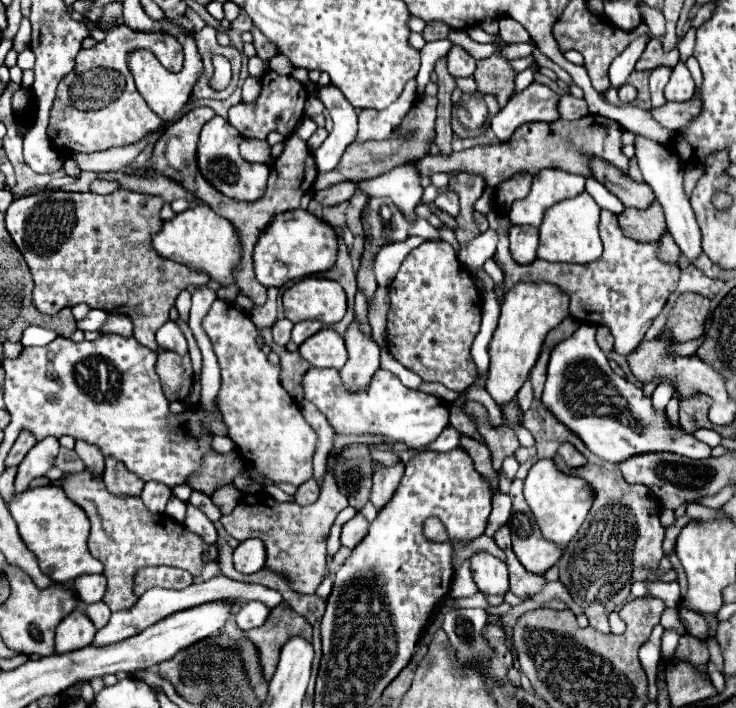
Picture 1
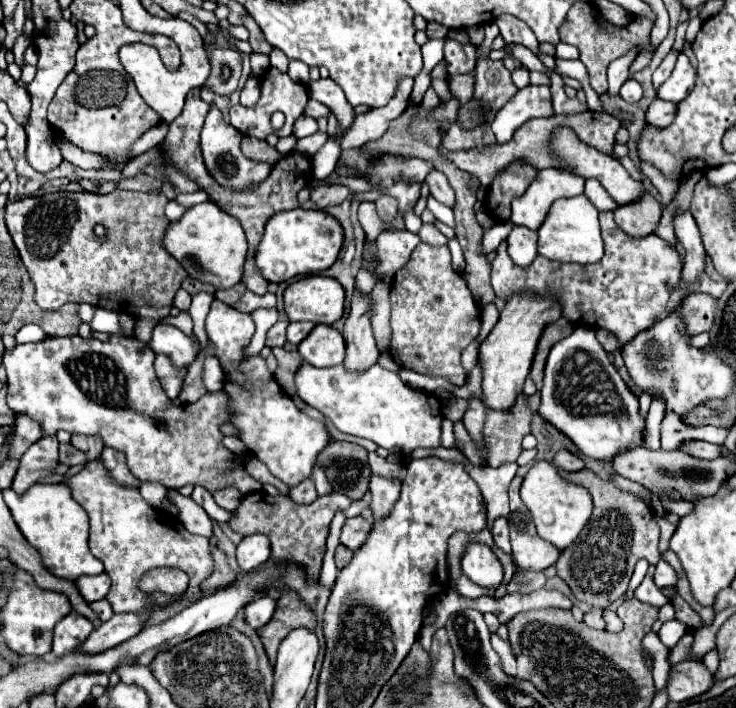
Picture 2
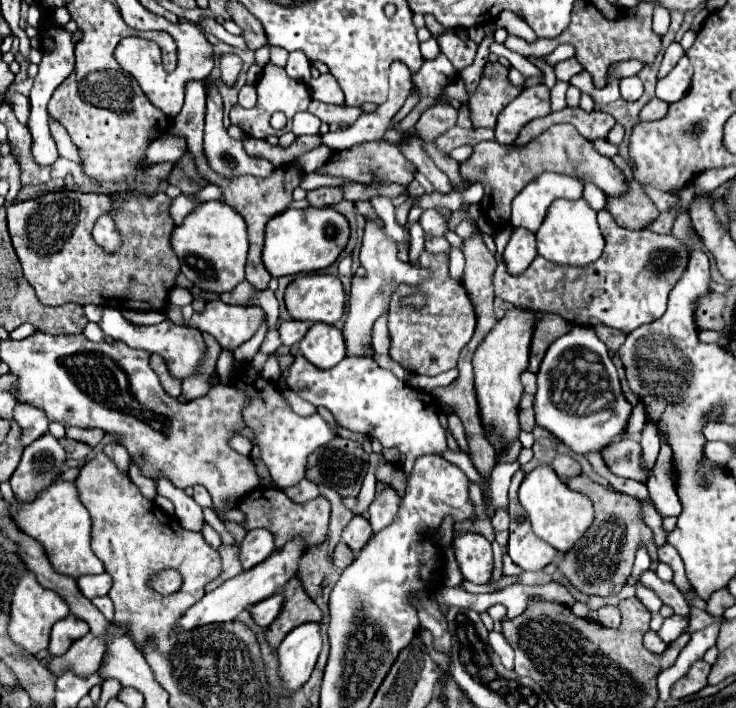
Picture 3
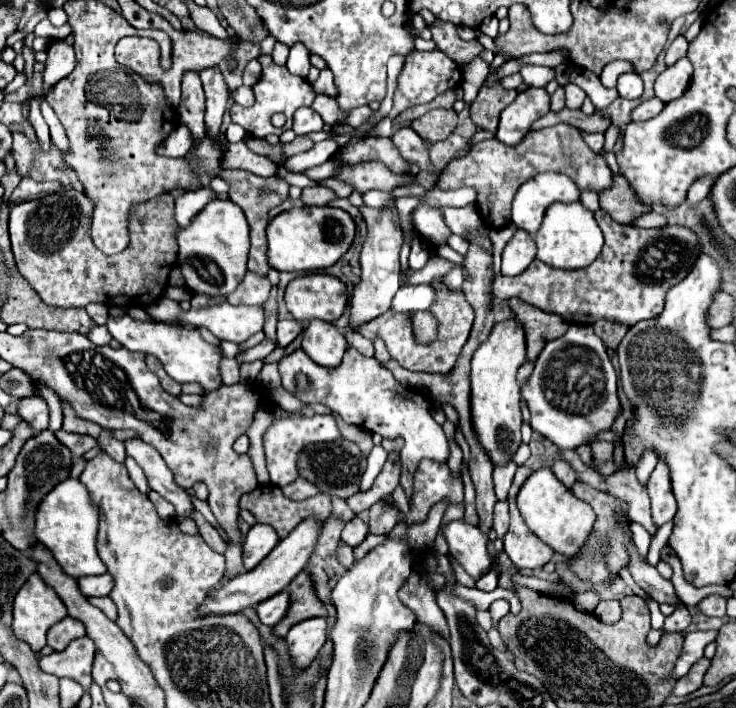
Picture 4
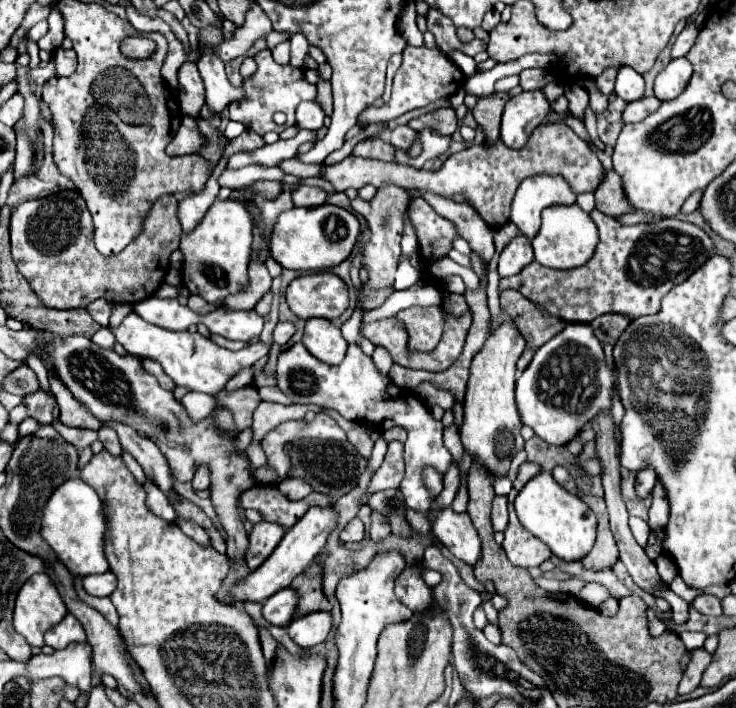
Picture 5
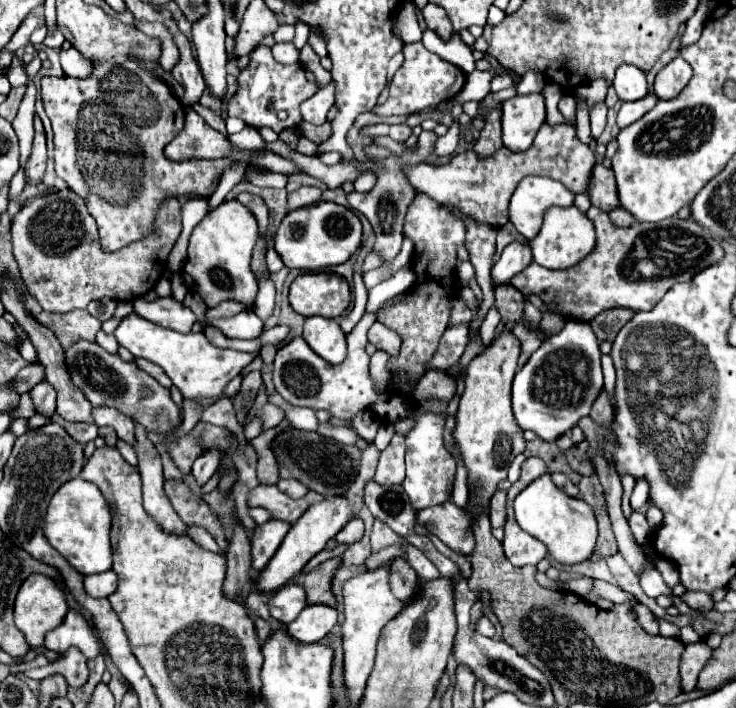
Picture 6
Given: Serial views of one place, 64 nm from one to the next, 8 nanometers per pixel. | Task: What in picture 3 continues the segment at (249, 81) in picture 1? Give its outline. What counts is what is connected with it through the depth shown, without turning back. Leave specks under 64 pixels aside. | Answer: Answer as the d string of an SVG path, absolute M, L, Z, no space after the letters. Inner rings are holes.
M246 84L238 94L238 103L244 108L252 108L256 105L256 86Z

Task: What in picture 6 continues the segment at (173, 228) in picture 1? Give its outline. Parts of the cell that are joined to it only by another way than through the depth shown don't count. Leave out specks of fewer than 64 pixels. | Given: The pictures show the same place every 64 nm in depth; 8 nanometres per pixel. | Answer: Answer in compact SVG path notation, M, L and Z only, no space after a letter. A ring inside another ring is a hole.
M224 200L220 206L206 214L206 218L194 228L190 236L188 260L182 268L182 280L186 288L198 292L208 308L218 306L222 300L240 300L254 304L258 284L250 270L250 260L256 240L258 224L254 214L238 200Z

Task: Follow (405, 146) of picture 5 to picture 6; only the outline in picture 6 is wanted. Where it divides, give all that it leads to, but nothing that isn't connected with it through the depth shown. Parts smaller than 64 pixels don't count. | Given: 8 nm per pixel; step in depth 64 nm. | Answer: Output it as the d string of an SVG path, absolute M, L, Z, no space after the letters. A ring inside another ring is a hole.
M398 124L398 126L390 126L390 138L394 142L406 142L412 136L412 128L408 124Z

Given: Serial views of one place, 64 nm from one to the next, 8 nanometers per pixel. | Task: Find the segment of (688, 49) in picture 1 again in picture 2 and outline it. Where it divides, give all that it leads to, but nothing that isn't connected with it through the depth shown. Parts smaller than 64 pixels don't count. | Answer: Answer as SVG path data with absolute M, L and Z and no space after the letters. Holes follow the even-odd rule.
M699 16L689 21L685 35L685 42L689 43L690 45L694 42L699 29L702 27L702 22L703 20Z

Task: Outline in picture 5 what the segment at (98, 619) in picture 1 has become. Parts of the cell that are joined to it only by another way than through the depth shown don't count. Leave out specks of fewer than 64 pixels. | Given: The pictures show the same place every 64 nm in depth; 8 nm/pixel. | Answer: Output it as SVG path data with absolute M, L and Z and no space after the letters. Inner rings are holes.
M76 578L76 592L78 592L80 600L84 600L84 602L86 602L86 604L90 604L92 608L96 608L96 610L106 618L106 620L110 620L114 626L118 624L118 614L116 614L114 604L110 602L110 598L94 598L94 596L86 594L86 592L84 592L84 588L80 586L80 578Z

